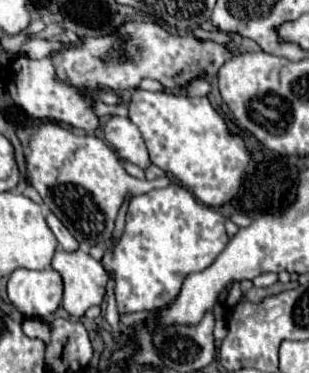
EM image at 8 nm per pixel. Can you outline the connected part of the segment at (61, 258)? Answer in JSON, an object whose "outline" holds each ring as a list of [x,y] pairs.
{"outline":[[[57,249],[51,267],[63,279],[63,307],[71,317],[81,319],[89,307],[101,305],[105,297],[107,273],[89,253],[81,249],[73,253]]]}

